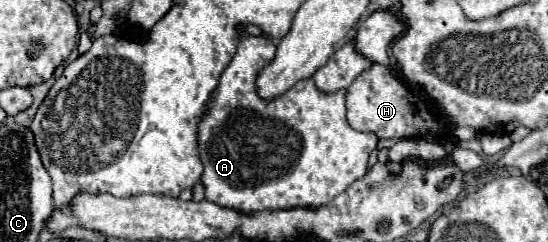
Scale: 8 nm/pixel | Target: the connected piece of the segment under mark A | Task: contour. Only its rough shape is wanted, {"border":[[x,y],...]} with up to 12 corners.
{"border":[[248,36],[198,124],[206,200],[246,212],[328,204],[378,144],[346,90],[300,80]]}

